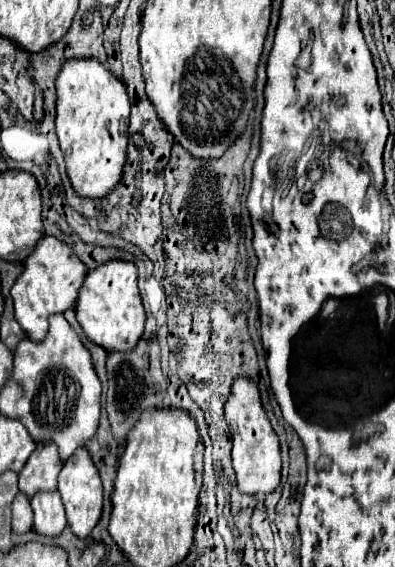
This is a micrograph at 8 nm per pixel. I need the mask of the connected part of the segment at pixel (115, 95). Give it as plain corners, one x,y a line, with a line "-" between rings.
94,59
66,61
58,73
56,89
56,135
60,139
70,183
80,197
106,197
120,183
128,159
128,91
120,79

